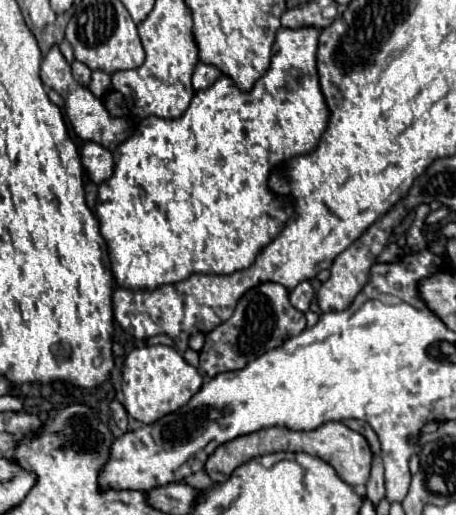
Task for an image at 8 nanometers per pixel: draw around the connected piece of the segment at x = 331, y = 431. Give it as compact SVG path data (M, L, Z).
M339 421L325 423L313 431L291 431L287 427L269 427L269 429L255 431L251 435L237 437L237 439L223 443L215 449L215 453L205 463L205 471L215 483L227 481L227 477L233 473L235 467L247 463L251 457L259 457L263 453L275 453L275 451L293 451L293 453L305 451L309 455L321 457L323 461L333 465L333 469L339 473L339 477L343 481L347 481L349 485L365 485L369 481L371 459L373 459L371 447L361 433L349 429L347 425L343 425Z

